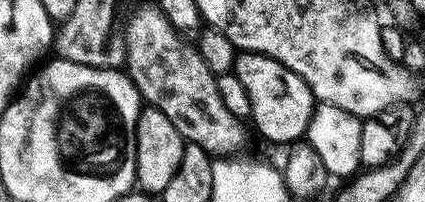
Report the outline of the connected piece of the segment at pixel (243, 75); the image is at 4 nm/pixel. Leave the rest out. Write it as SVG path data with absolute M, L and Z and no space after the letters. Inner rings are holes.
M239 52L234 59L232 70L244 83L248 99L252 103L250 117L254 125L270 141L294 143L305 134L310 117L316 108L316 98L310 88L288 67L262 53Z

